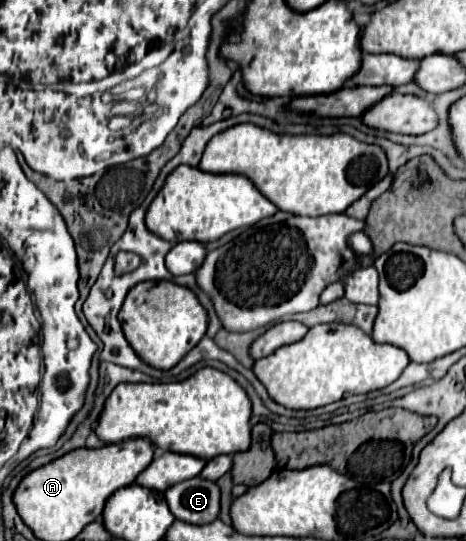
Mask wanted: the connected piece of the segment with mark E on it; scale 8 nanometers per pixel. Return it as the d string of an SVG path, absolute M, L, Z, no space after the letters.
M193 477L169 487L163 495L175 519L195 525L205 525L217 519L219 489L213 481Z

